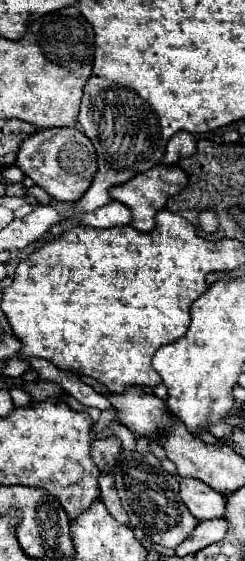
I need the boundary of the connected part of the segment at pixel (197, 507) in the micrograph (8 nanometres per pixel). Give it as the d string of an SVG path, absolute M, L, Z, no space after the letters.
M181 480L181 500L197 520L215 520L225 514L225 498L201 480Z

